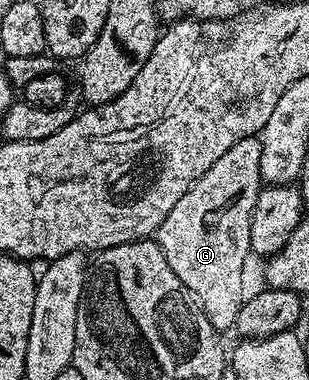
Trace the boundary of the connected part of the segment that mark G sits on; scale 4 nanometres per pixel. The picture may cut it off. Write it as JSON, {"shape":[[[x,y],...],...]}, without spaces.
{"shape":[[[258,137],[237,140],[237,144],[233,144],[205,176],[196,180],[177,204],[173,204],[173,212],[165,216],[153,235],[177,280],[191,290],[213,328],[220,332],[234,327],[245,301],[243,265],[252,257],[249,220],[264,185],[262,147]]]}

